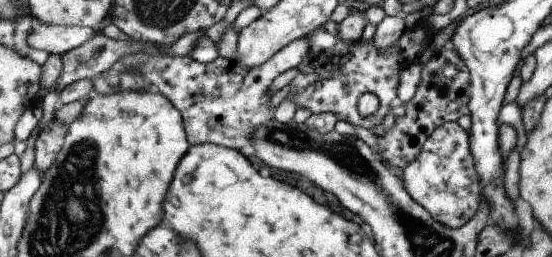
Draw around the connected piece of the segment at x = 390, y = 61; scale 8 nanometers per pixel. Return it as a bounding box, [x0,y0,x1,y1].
[287,19,435,129]

